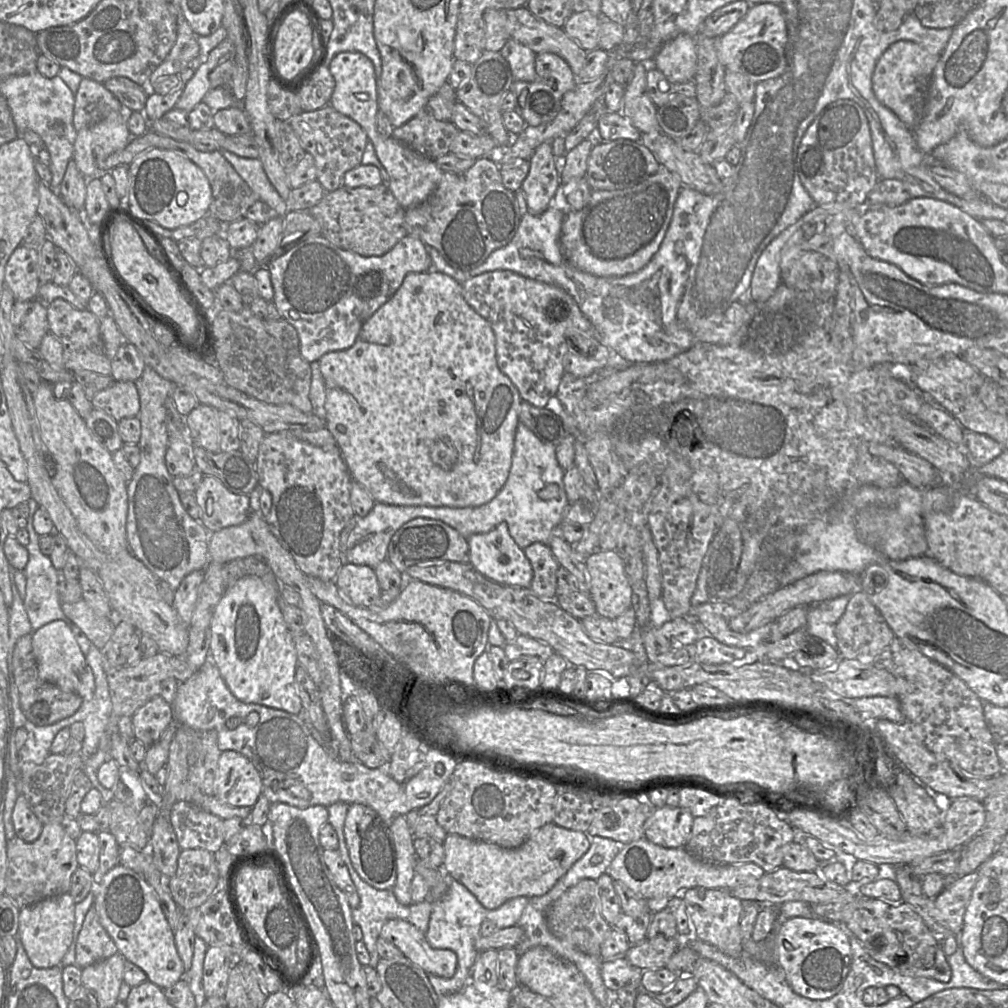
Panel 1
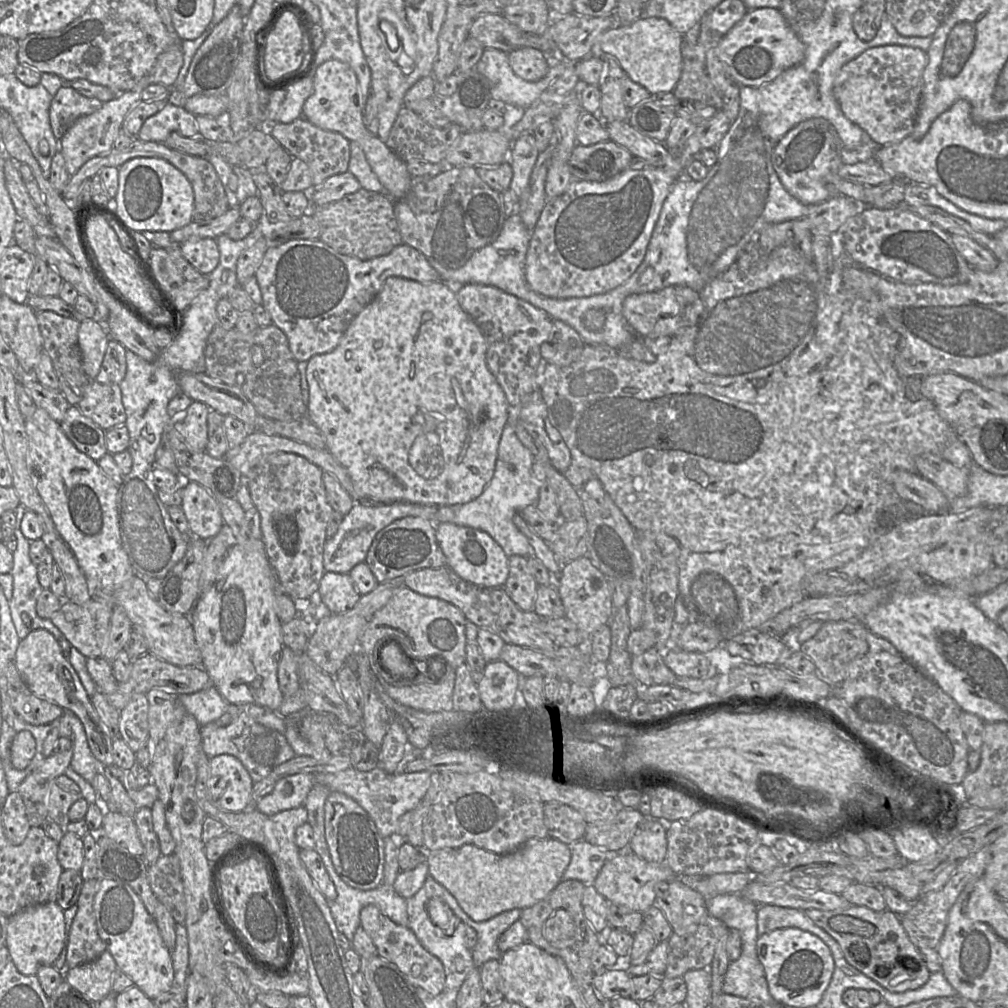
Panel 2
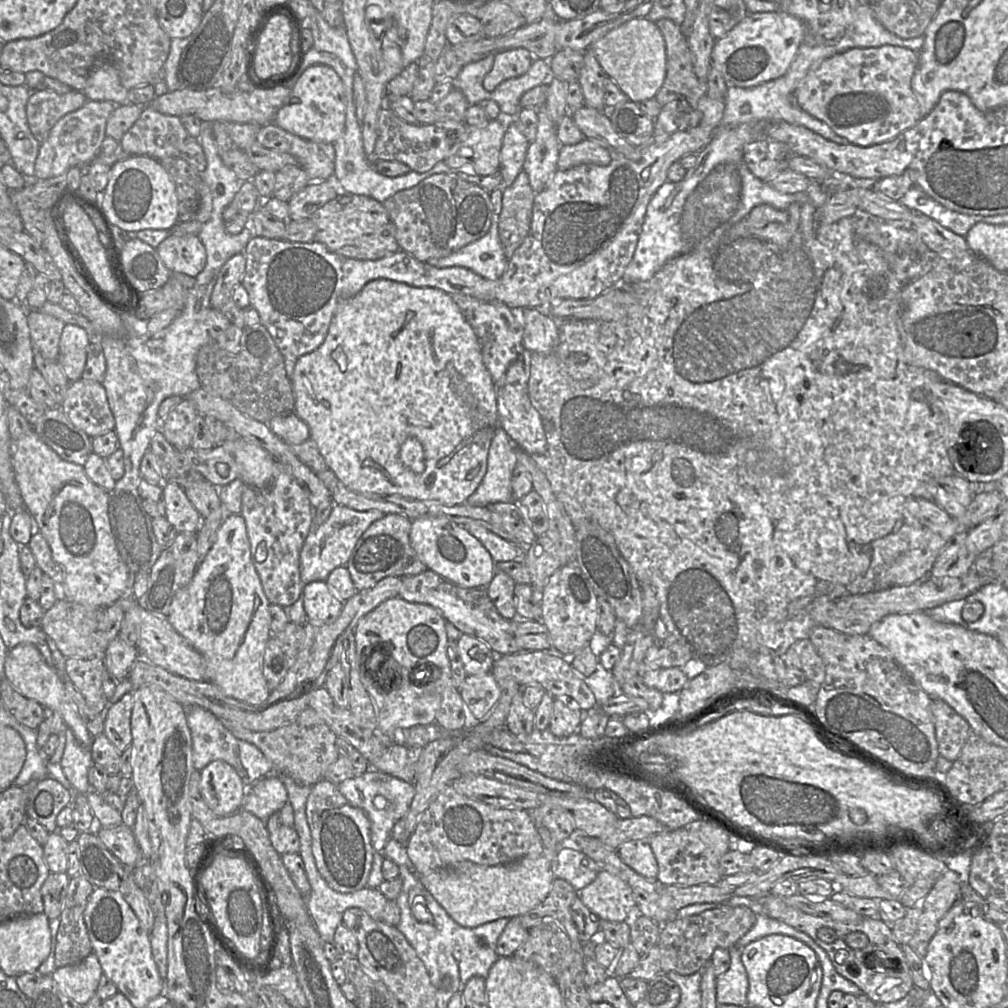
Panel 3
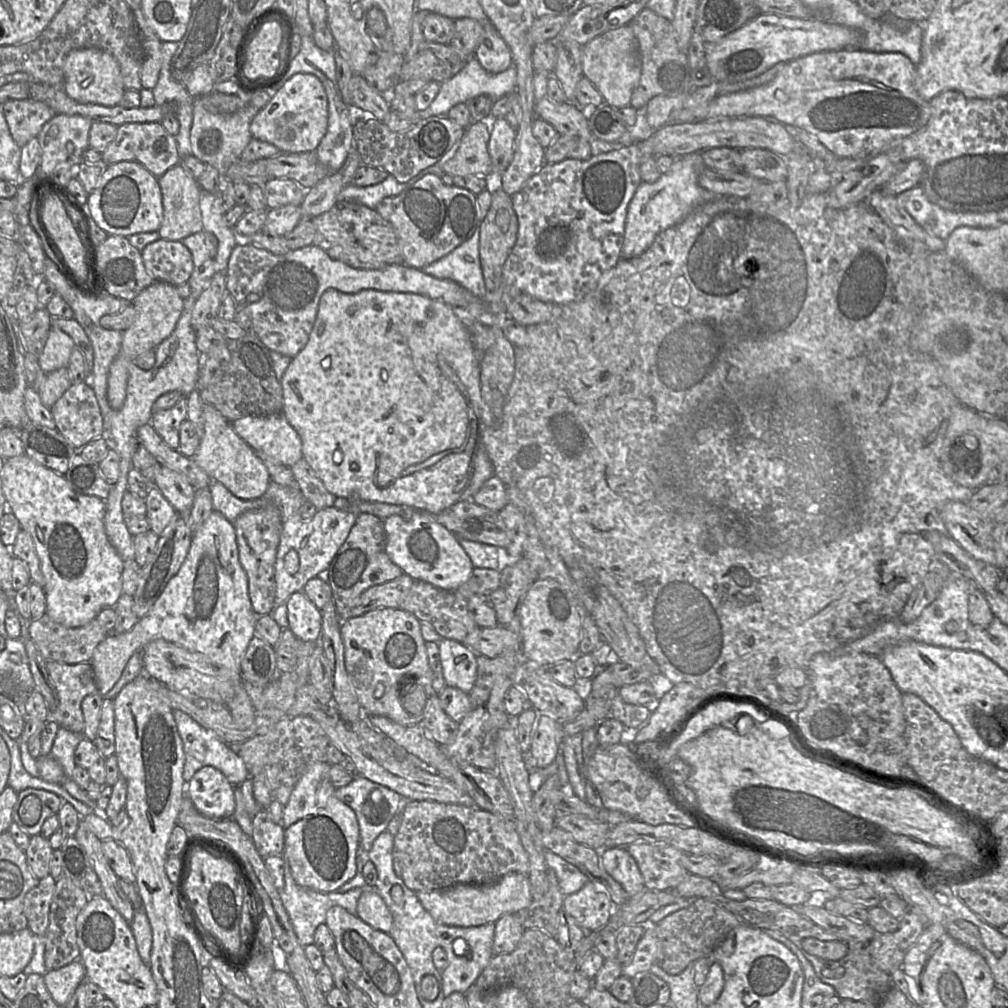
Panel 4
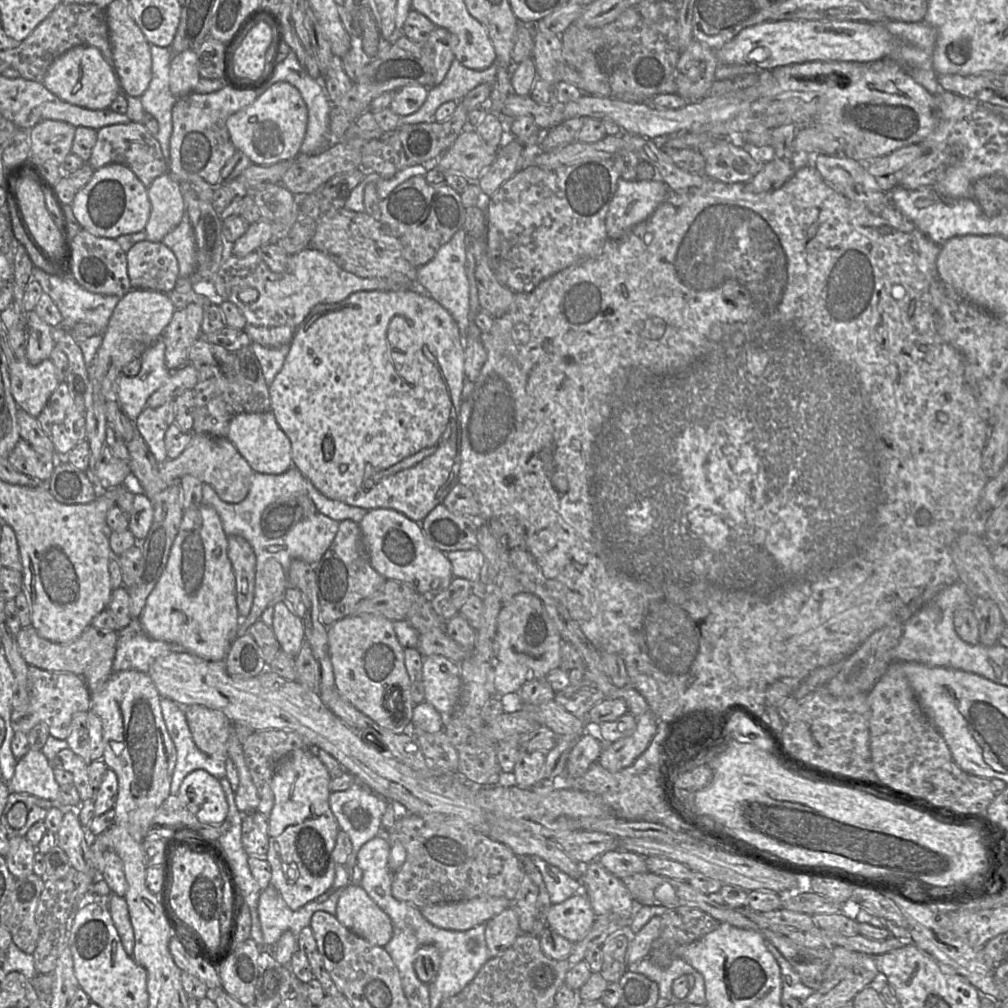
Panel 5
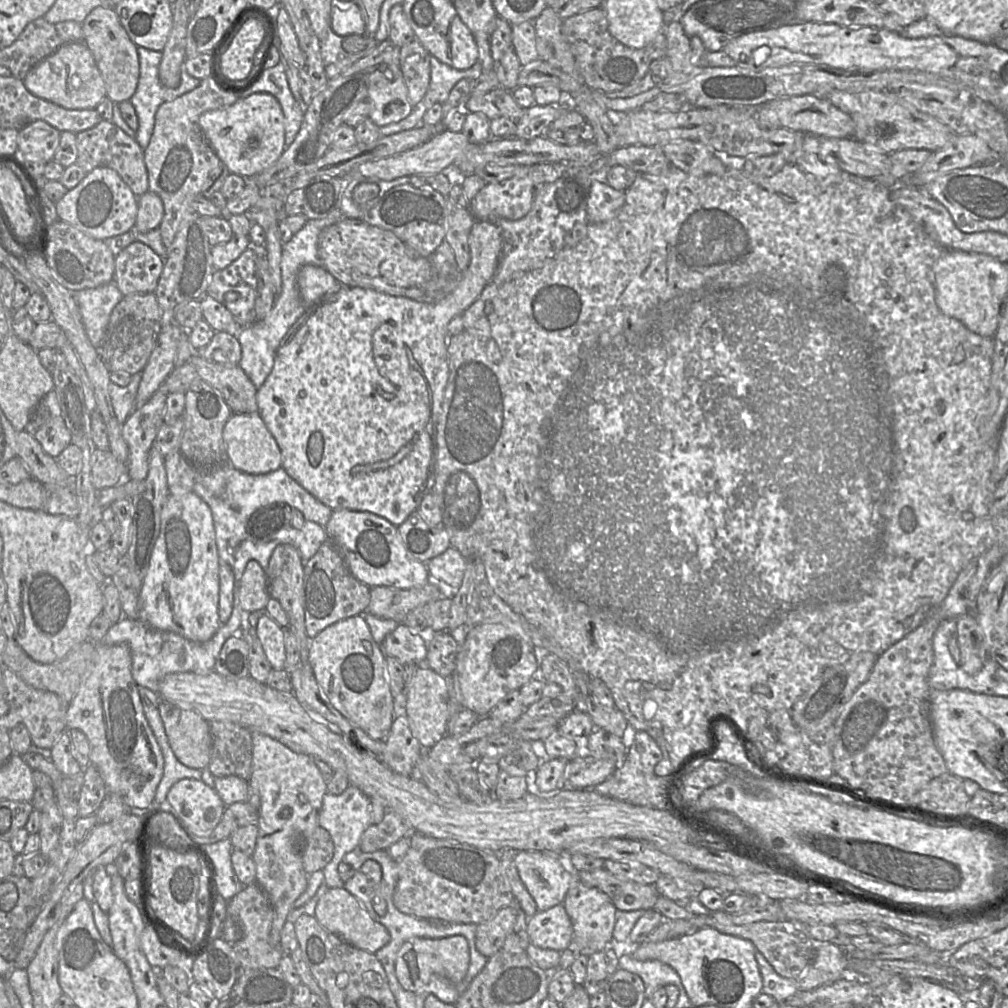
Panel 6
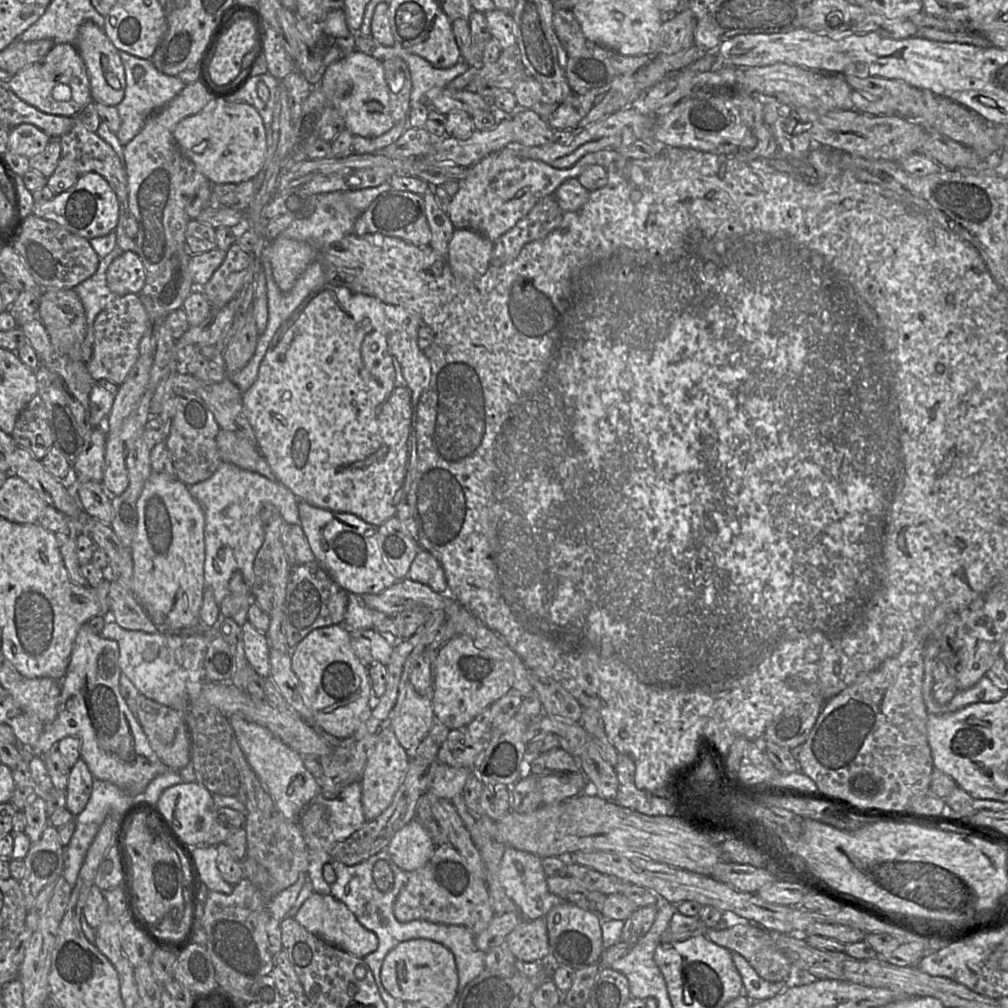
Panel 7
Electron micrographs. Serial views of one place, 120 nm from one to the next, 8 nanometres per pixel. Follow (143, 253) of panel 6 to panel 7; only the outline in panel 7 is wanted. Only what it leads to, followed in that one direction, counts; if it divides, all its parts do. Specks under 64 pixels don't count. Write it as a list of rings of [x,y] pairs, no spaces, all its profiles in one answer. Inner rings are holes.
[[[134,251],[123,252],[107,270],[107,286],[117,294],[139,294],[146,284],[146,272],[140,257]]]

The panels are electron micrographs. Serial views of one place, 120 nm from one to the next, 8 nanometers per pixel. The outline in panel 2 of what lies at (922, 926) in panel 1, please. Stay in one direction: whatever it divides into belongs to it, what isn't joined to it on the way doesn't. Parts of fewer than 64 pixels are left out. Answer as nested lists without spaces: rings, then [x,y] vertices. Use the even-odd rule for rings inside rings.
[[[850,905],[845,909],[822,911],[806,909],[812,922],[829,932],[838,943],[848,964],[877,982],[884,989],[900,993],[927,983],[931,972],[921,952],[909,939],[901,916],[888,909],[874,911],[865,906]]]

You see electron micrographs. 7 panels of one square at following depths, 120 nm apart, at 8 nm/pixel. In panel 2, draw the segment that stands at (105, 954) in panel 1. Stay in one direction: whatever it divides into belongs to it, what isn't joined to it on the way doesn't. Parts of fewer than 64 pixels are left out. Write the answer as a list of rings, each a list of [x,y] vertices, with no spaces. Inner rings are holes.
[[[101,878],[83,882],[77,900],[77,913],[67,935],[66,967],[72,968],[96,960],[106,951],[106,944],[99,937],[94,915],[94,897]]]

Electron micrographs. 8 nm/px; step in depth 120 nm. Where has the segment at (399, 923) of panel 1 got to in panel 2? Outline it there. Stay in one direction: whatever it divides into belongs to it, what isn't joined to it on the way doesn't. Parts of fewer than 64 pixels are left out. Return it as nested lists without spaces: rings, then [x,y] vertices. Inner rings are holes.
[[[373,905],[360,911],[360,927],[371,938],[377,956],[394,963],[401,972],[409,976],[412,983],[430,995],[436,996],[442,991],[446,979],[442,962],[421,945],[409,927],[396,924]]]

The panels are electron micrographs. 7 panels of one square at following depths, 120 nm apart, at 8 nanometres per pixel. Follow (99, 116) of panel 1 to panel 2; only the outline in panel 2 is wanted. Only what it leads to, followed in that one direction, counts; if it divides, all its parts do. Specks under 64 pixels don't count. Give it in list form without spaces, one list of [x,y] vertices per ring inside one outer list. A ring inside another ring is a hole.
[[[70,86],[61,87],[51,101],[49,115],[52,132],[59,140],[68,128],[81,116],[99,110],[103,102],[83,96]]]

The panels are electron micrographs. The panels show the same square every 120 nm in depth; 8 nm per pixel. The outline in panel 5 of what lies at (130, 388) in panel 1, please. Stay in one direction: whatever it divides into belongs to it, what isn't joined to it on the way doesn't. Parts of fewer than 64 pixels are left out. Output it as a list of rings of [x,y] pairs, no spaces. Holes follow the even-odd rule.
[[[65,382],[55,389],[37,420],[61,456],[86,440],[86,408],[77,407]]]

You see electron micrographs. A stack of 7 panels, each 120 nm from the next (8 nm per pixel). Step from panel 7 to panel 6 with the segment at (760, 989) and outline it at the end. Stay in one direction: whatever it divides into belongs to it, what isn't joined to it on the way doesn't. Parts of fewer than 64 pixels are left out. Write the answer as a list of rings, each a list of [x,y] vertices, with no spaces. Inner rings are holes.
[[[757,951],[756,961],[763,981],[762,993],[782,1004],[799,991],[797,980],[784,978],[777,974],[765,957]]]

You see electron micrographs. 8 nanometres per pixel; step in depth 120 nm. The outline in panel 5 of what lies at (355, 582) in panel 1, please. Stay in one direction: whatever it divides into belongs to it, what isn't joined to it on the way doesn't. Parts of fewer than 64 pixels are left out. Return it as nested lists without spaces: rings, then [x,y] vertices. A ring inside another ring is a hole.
[[[284,601],[274,606],[272,630],[279,642],[280,649],[296,656],[305,643],[303,619],[295,615]]]

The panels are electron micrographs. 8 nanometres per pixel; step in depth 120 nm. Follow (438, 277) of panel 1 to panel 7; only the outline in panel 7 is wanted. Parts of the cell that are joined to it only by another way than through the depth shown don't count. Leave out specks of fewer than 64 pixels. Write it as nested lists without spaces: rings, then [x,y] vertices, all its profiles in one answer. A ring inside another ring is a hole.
[[[457,229],[449,242],[447,260],[457,277],[476,280],[492,264],[495,242],[481,233]],[[325,283],[275,335],[256,381],[243,394],[243,410],[275,479],[300,501],[354,514],[377,527],[395,516],[405,480],[417,478],[409,474],[408,464],[411,415],[430,379],[430,364],[419,346],[420,327],[419,318],[400,306]]]

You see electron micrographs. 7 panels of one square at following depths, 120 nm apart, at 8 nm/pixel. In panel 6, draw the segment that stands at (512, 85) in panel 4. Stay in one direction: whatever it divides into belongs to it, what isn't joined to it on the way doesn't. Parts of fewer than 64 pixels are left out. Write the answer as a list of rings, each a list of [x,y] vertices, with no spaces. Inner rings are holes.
[[[425,56],[425,58],[429,59],[431,66],[430,83],[425,96],[413,107],[411,113],[406,118],[381,127],[381,137],[419,126],[425,112],[434,104],[443,104],[448,99],[452,88],[457,82],[464,78],[475,80],[484,71],[483,66],[478,62],[468,69],[458,70],[440,62],[433,56],[430,58]]]

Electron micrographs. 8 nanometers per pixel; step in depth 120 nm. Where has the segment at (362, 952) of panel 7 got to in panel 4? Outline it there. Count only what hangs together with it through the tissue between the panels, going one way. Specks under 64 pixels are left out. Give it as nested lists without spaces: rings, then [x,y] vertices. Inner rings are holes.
[[[370,891],[362,892],[358,899],[356,915],[372,928],[389,933],[393,917],[380,895]]]

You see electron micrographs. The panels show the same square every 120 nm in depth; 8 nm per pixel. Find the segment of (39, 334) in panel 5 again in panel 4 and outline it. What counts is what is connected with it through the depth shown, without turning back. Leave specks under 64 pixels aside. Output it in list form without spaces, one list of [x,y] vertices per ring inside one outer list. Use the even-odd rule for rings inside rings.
[[[52,328],[42,354],[38,357],[41,369],[53,372],[67,368],[72,351],[75,349],[73,339],[59,328]]]

